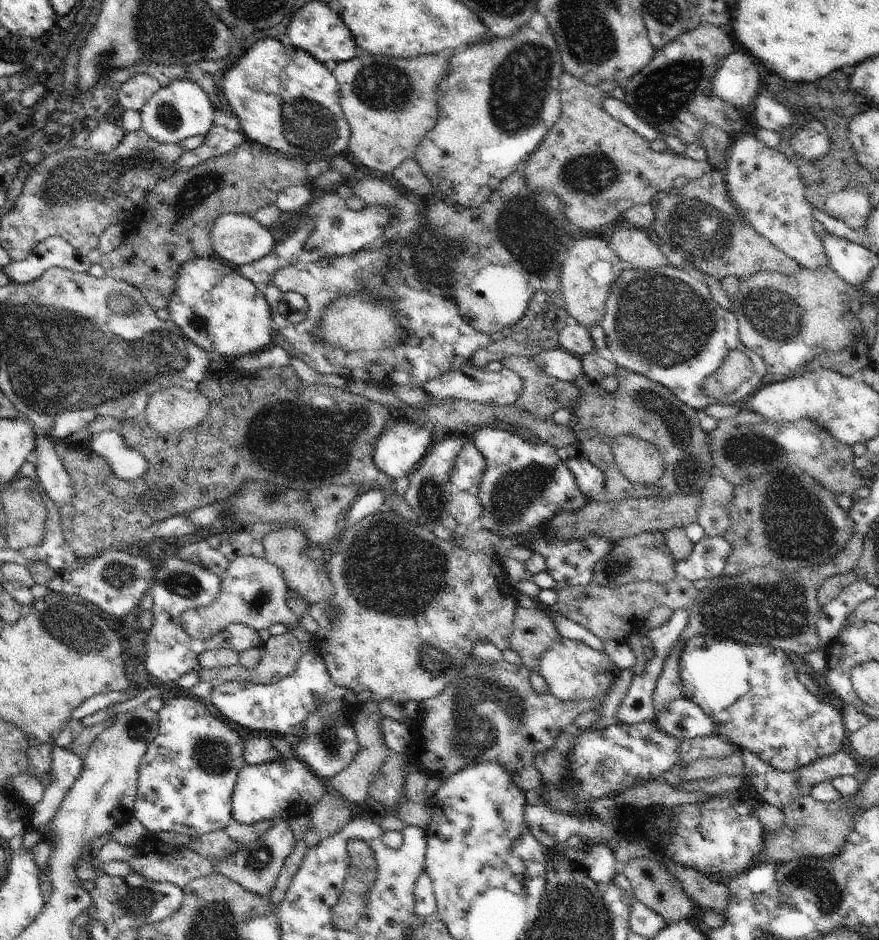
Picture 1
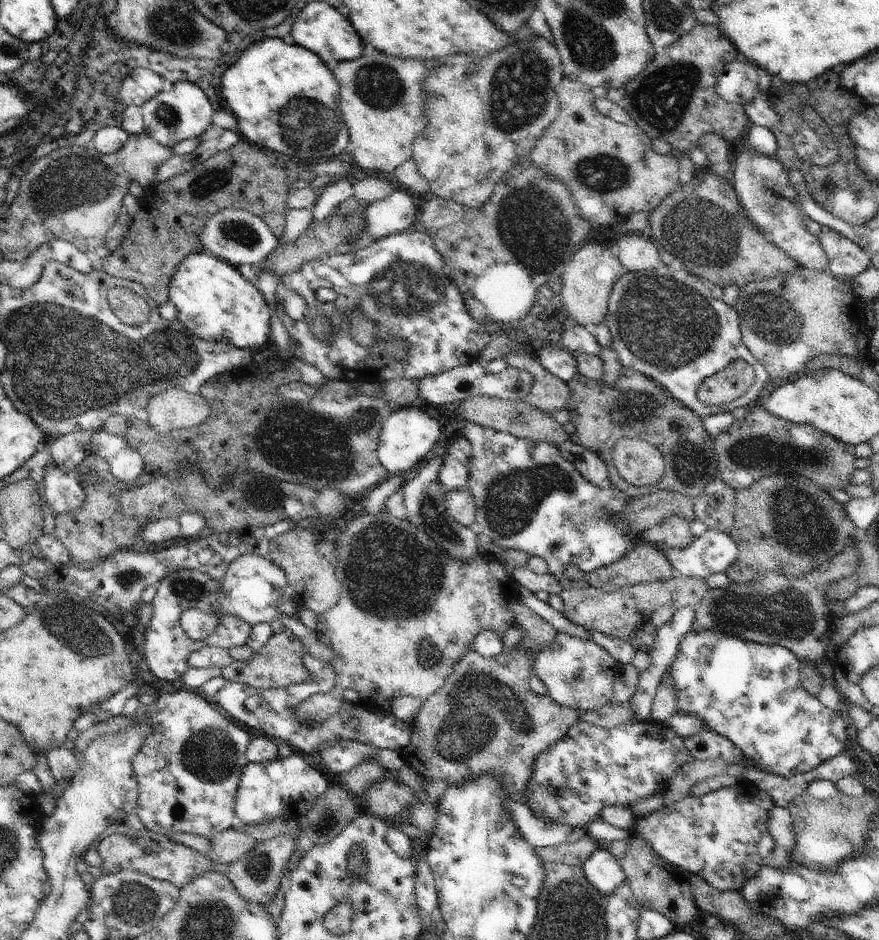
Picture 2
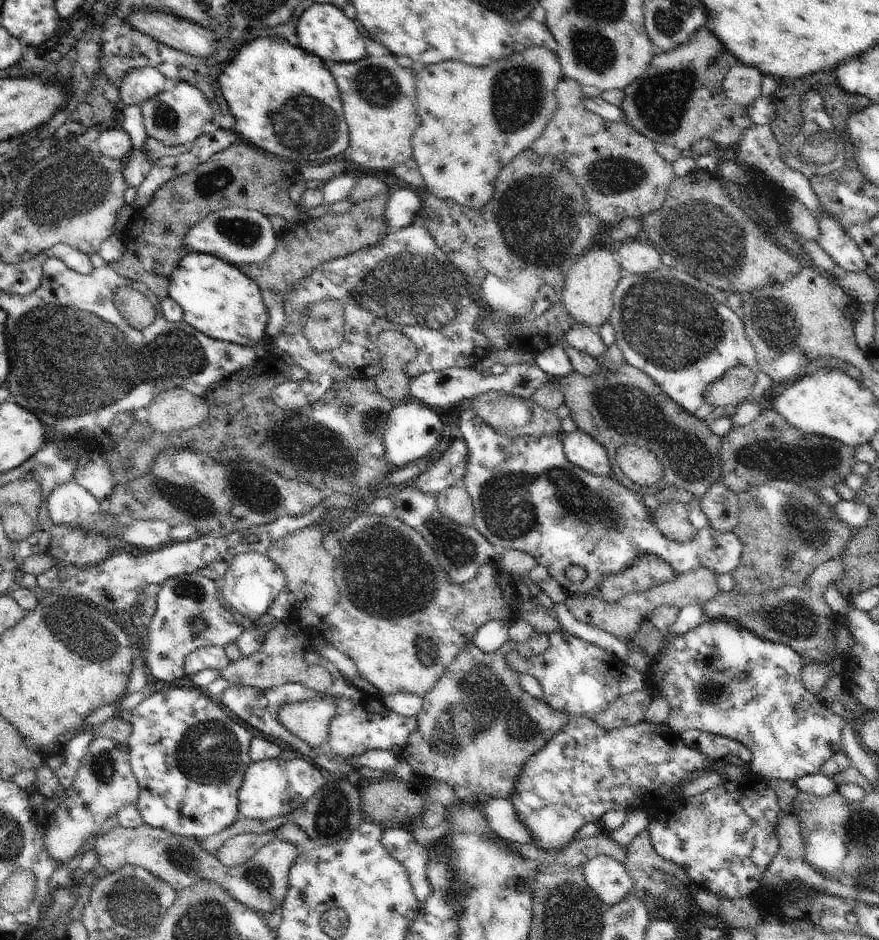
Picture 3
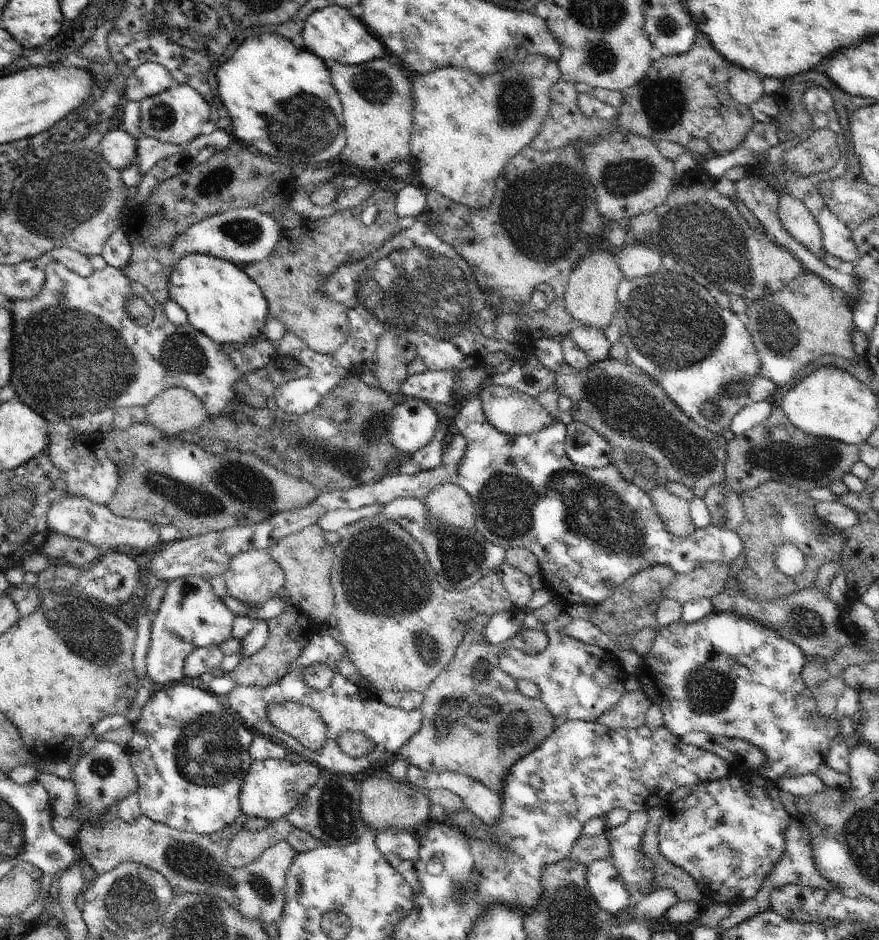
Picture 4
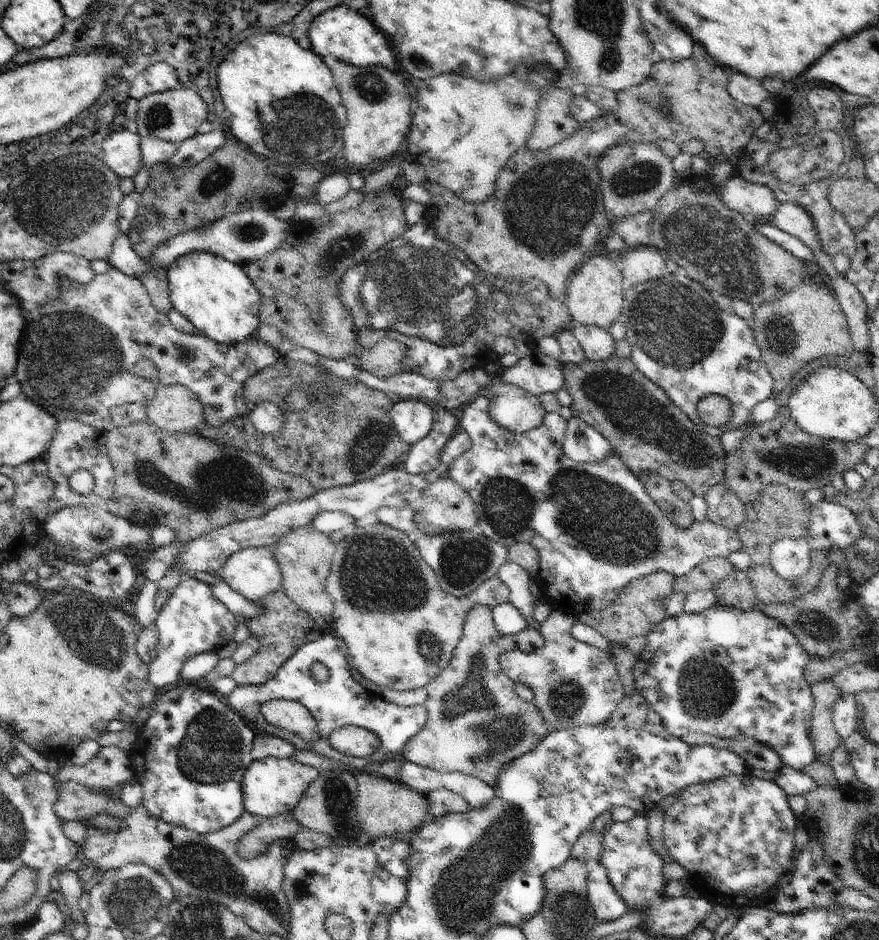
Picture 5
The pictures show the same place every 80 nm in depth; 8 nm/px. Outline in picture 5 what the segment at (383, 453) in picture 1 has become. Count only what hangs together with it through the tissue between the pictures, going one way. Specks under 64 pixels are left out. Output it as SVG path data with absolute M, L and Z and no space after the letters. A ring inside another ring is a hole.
M405 399L393 404L389 417L400 438L413 446L432 428L433 409L432 404L424 400Z

